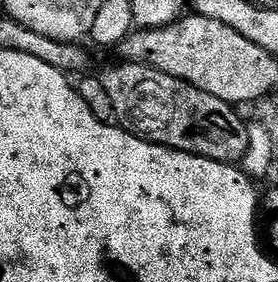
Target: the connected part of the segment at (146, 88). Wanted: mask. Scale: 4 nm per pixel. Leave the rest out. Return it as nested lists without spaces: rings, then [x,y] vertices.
[[[122,60],[116,61],[116,66],[111,66],[107,71],[101,74],[103,80],[103,87],[105,92],[109,92],[109,100],[113,104],[113,112],[115,113],[115,122],[118,123],[122,129],[127,130],[130,134],[135,134],[139,138],[146,138],[148,142],[156,142],[159,146],[168,146],[174,150],[180,150],[186,154],[193,156],[201,156],[205,160],[217,160],[218,162],[229,162],[232,164],[242,163],[245,152],[249,144],[249,126],[239,119],[240,111],[232,106],[229,102],[222,102],[217,100],[217,96],[209,96],[209,92],[201,92],[197,88],[193,88],[189,84],[185,84],[181,80],[177,80],[173,76],[165,76],[165,72],[157,72],[148,66],[142,66],[136,62],[124,62]]]

